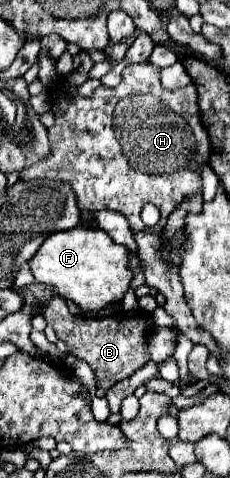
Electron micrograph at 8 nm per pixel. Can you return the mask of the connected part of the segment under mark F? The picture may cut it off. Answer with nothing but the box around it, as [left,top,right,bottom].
[30,228,132,310]

